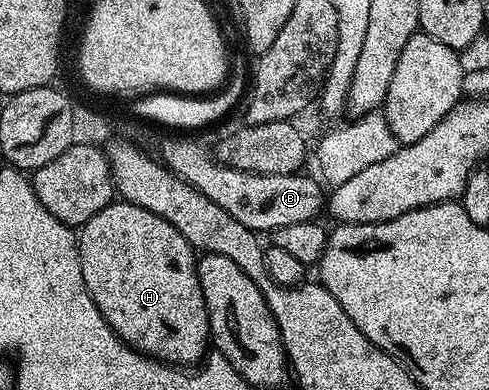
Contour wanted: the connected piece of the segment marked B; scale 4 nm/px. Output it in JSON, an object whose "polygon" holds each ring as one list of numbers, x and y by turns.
{"polygon":[[174,138,164,143,160,158,170,171,204,192,208,200,216,200,228,216,240,220,244,228,255,232,273,232,276,228,284,228,284,224,313,222,324,210,324,190,322,194,318,187,319,179,309,178,306,172,280,176,240,172,231,166,221,165,211,151,209,154,200,143,189,142,186,138]]}

